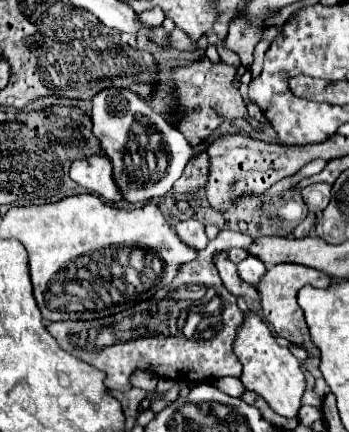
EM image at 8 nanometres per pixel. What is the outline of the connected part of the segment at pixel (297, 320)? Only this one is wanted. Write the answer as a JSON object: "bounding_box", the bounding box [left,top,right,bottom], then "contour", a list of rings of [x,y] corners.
{"bounding_box":[256,264,330,356],"contour":[[[276,264],[266,268],[266,274],[260,278],[256,290],[260,292],[262,298],[262,312],[264,318],[270,322],[270,326],[274,328],[274,332],[282,338],[286,338],[288,342],[296,344],[296,346],[304,346],[312,356],[318,356],[318,350],[314,350],[314,346],[310,346],[310,334],[306,330],[306,320],[302,314],[302,308],[296,302],[296,292],[306,286],[312,284],[316,288],[326,288],[330,286],[330,278],[324,276],[322,272],[310,268],[310,266],[302,266],[302,264]]]}

